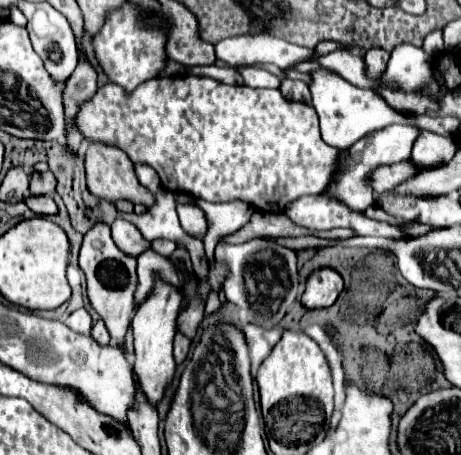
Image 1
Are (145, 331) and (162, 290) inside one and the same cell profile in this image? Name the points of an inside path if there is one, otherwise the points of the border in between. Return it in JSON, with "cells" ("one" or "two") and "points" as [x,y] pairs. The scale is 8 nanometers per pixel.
{"cells":"one","points":[[157,311]]}

